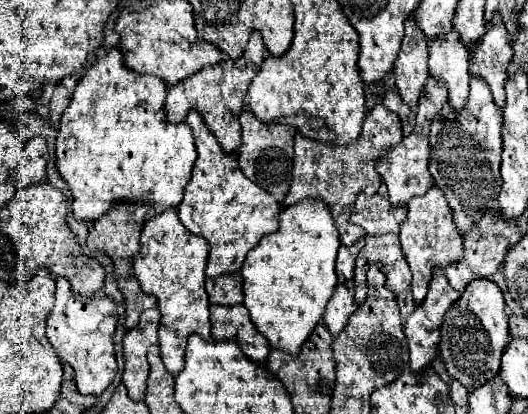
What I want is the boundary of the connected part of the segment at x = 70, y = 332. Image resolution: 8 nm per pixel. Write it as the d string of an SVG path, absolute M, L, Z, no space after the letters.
M66 279L56 281L54 297L56 297L54 307L46 317L46 339L54 347L56 355L74 369L78 393L100 397L114 379L118 369L112 341L118 323L116 303L106 295L94 295L90 299L74 295Z

